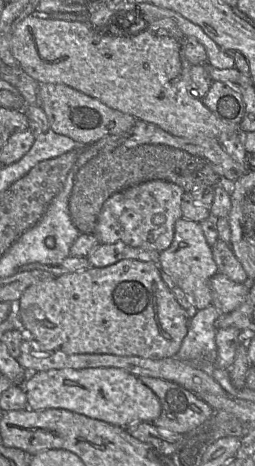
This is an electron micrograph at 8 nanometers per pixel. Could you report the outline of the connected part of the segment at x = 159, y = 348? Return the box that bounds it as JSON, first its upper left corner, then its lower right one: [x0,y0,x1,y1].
[17,259,190,359]

